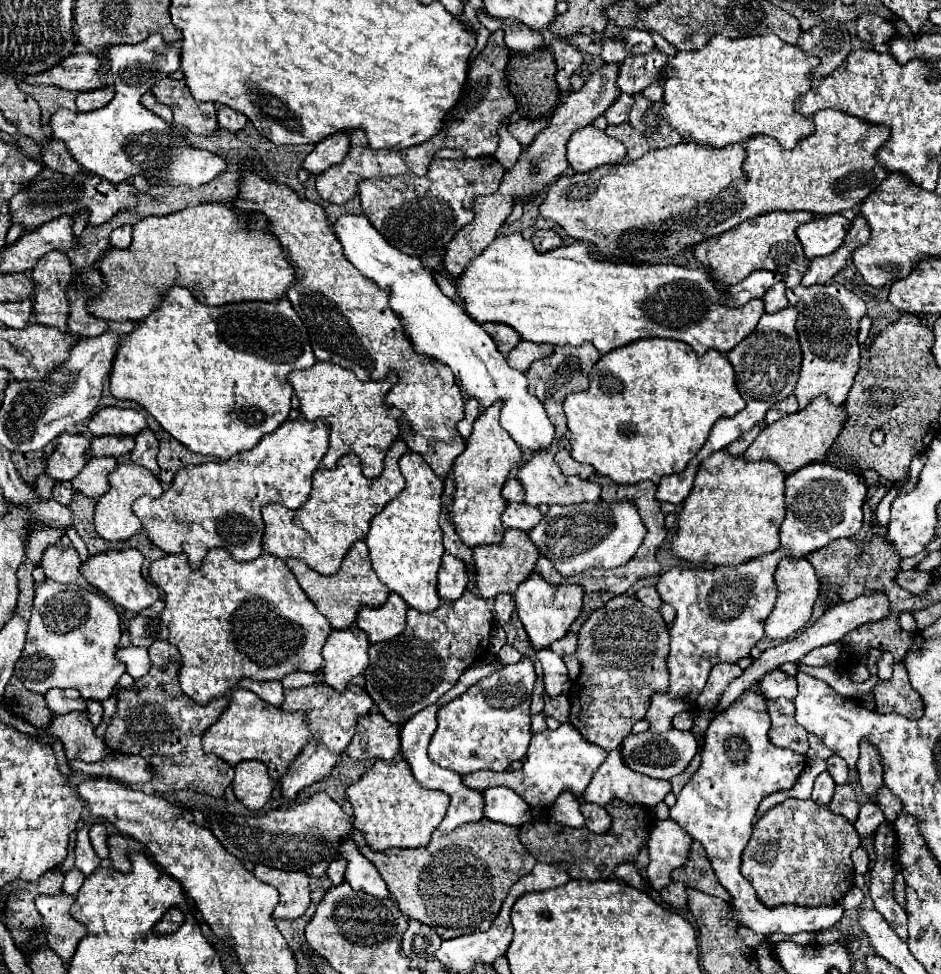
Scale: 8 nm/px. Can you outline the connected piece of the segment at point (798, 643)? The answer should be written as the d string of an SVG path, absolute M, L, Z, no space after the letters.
M868 592L868 594L864 594L864 596L858 596L858 598L850 600L850 602L840 602L840 604L836 604L834 608L826 610L824 616L822 616L818 622L814 622L812 626L808 626L798 638L788 640L788 642L784 642L784 644L778 644L778 646L774 646L774 648L764 650L764 654L762 654L760 658L756 658L756 660L752 662L752 666L746 668L744 674L742 674L740 678L736 678L736 680L726 688L726 692L722 694L722 700L720 700L718 708L720 708L720 710L726 710L734 700L738 700L738 696L740 696L744 690L748 690L752 684L760 682L762 676L766 676L768 672L776 670L776 668L782 666L784 662L794 662L794 664L798 664L800 658L806 656L810 650L814 650L814 648L818 648L818 646L832 644L832 642L840 642L840 640L842 640L850 630L854 630L856 626L866 624L866 622L884 620L884 618L888 618L888 614L892 614L892 610L890 610L886 592Z

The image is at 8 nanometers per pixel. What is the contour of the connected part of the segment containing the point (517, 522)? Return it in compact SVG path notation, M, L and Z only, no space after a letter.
M508 504L502 514L502 524L506 528L518 528L530 532L542 520L542 512L528 504Z

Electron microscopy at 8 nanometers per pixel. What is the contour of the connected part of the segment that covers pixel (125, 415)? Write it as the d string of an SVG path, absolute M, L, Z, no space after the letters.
M108 406L98 410L90 422L88 422L88 432L92 436L104 436L104 434L112 434L112 436L120 436L120 434L128 434L134 436L140 430L144 430L146 418L132 408L116 408L116 406Z

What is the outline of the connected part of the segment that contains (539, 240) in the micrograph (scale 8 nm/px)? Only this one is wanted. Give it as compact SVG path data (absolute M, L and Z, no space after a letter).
M538 230L532 236L532 244L538 252L550 252L562 246L562 238L552 230Z

